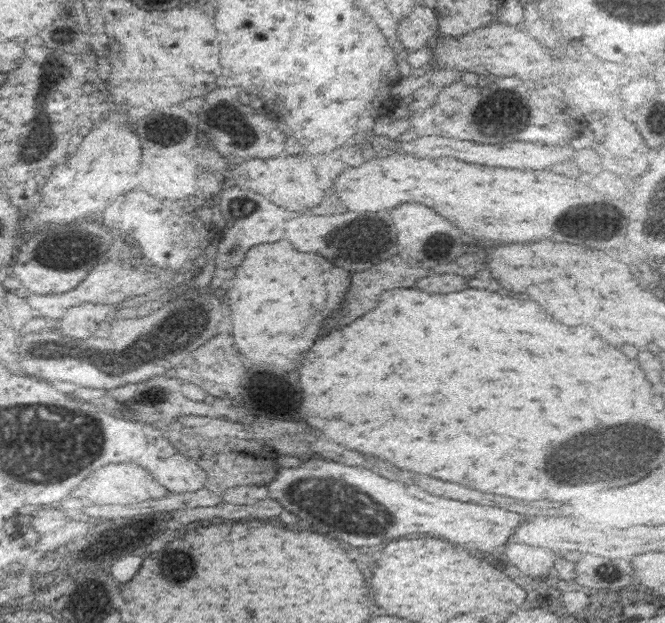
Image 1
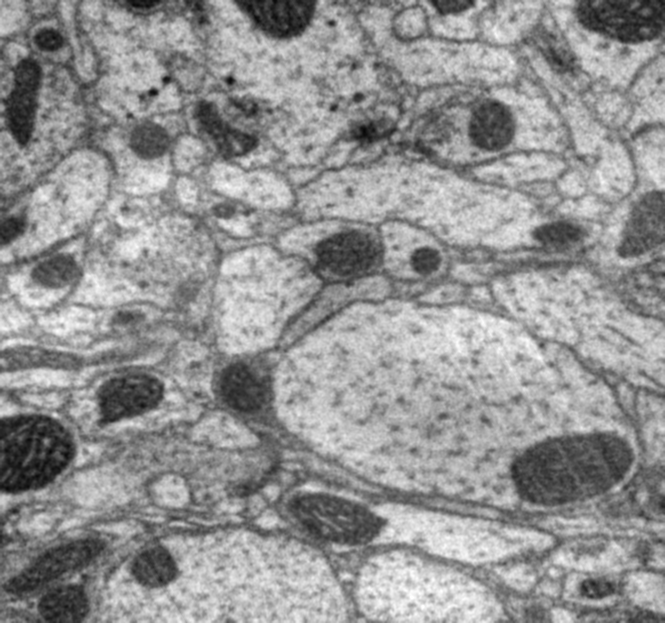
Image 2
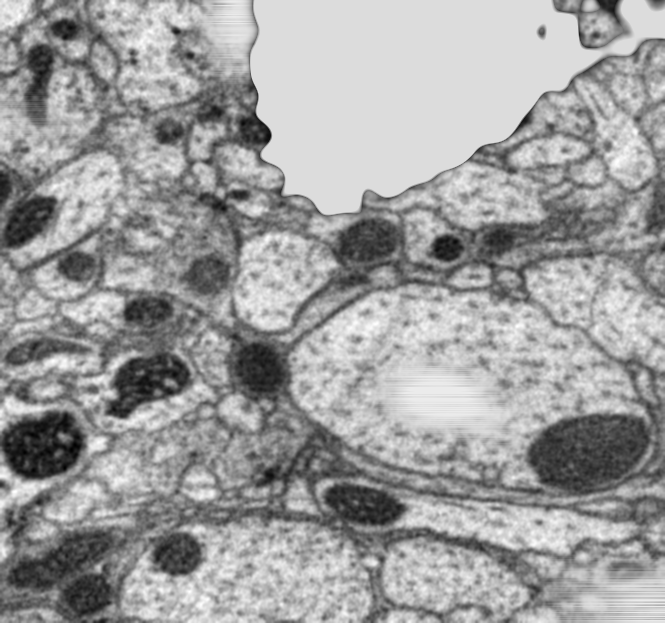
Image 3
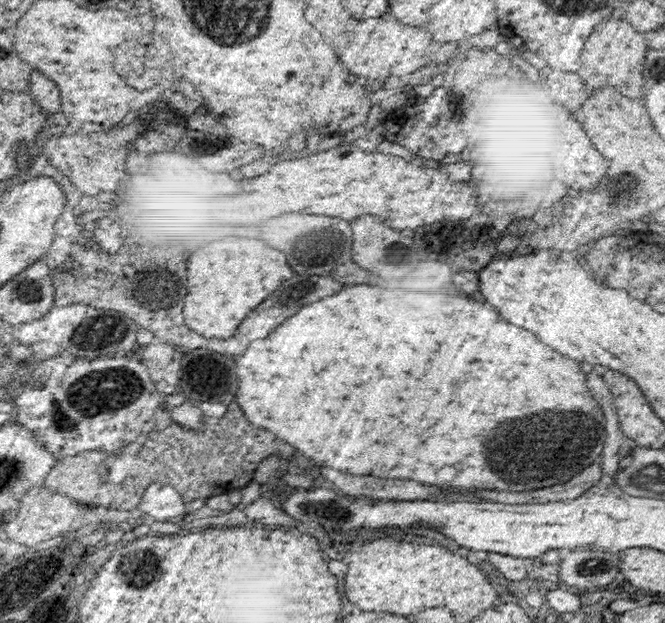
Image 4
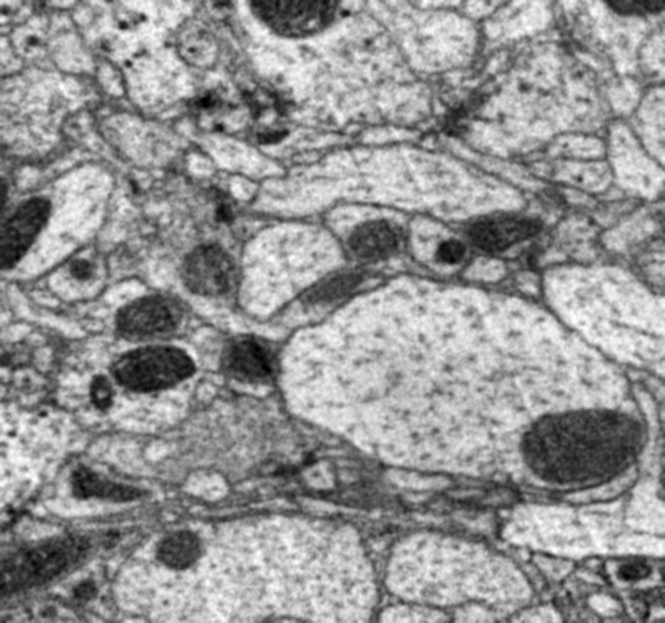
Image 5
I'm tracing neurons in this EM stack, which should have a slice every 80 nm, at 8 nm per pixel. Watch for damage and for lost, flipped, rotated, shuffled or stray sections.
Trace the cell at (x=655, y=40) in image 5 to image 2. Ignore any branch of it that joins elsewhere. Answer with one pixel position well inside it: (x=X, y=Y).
(x=663, y=96)

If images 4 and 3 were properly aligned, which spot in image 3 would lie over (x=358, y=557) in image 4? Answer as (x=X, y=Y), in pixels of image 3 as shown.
(x=396, y=550)

